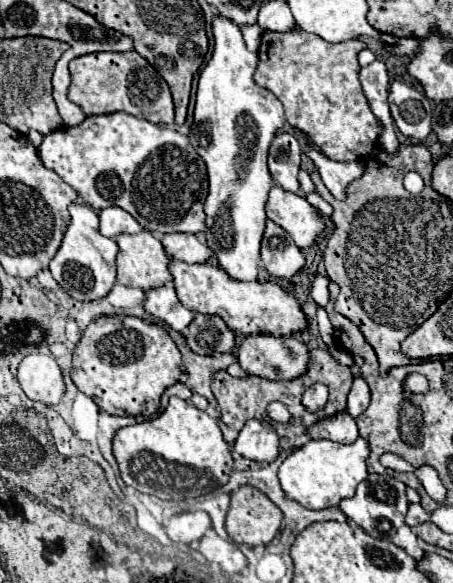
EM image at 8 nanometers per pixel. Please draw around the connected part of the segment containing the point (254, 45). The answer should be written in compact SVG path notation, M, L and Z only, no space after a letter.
M251 25L251 27L241 27L243 31L243 39L245 39L245 45L249 51L257 51L259 49L259 43L261 43L261 31L259 31L259 25Z

